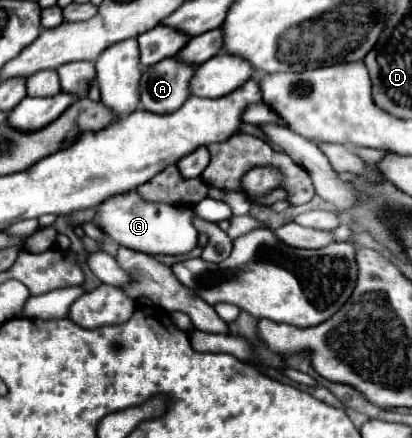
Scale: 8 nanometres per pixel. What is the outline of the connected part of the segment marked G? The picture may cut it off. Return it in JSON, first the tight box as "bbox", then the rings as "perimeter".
{"bbox":[94,191,196,255],"perimeter":[[[126,191],[106,199],[96,209],[94,223],[106,237],[128,249],[138,249],[150,255],[184,255],[196,247],[196,227],[192,223],[192,209],[168,207],[164,203],[146,203],[136,191]]]}

